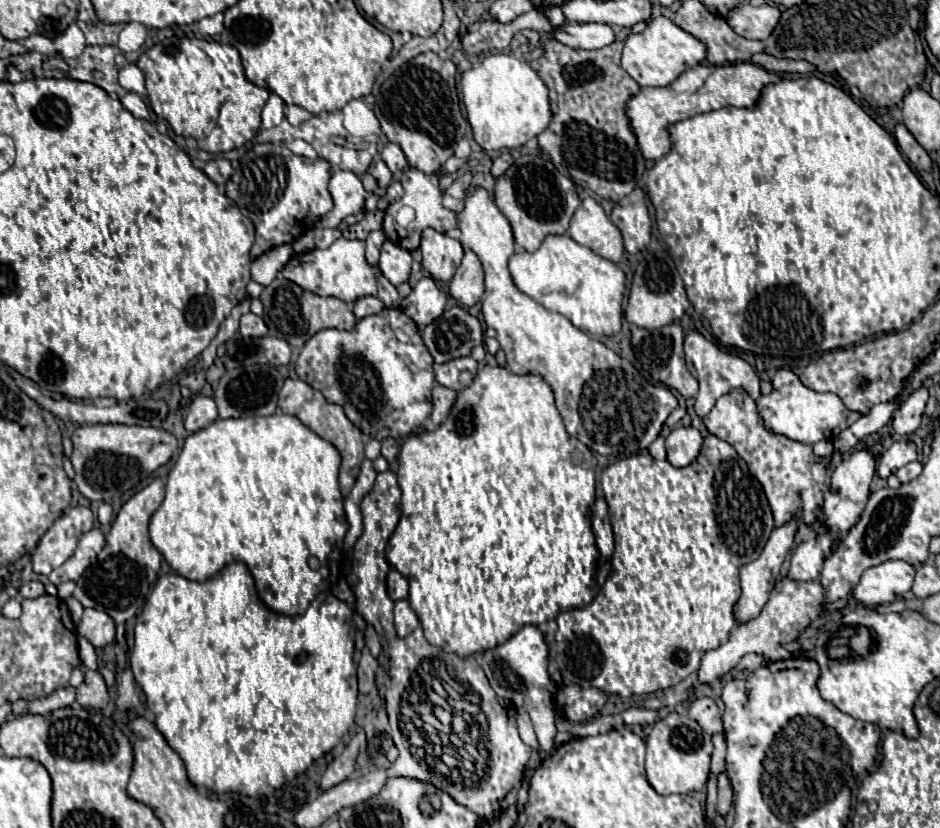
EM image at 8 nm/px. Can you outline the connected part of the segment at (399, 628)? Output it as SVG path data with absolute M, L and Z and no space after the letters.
M398 600L396 606L394 606L394 626L396 626L396 634L400 638L406 638L410 632L414 632L414 628L418 624L420 624L418 622L418 616L410 608L408 600Z

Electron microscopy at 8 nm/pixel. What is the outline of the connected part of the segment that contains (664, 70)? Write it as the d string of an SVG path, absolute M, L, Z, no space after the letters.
M658 16L648 22L644 32L626 36L622 50L622 68L640 86L666 86L672 84L684 70L704 62L704 58L706 58L706 46L700 40L678 28L666 16Z

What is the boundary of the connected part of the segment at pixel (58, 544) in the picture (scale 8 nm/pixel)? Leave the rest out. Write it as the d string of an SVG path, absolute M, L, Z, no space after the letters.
M74 506L66 514L62 514L40 538L32 554L34 570L40 574L50 574L54 568L64 564L74 554L78 536L92 530L92 524L94 514L90 508Z

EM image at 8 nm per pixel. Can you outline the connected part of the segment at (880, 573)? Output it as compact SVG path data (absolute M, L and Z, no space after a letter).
M888 560L874 568L868 568L858 586L854 586L852 596L864 606L890 604L904 592L912 588L914 568L904 560Z

